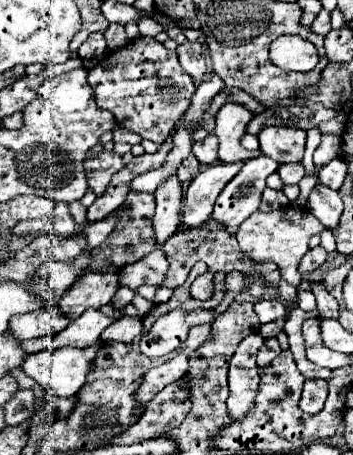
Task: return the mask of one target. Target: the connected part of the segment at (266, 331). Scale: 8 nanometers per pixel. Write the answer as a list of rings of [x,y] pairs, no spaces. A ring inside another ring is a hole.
[[[287,311],[287,315],[285,317],[281,317],[281,319],[277,319],[277,321],[271,321],[271,323],[265,323],[265,325],[261,325],[261,335],[263,337],[275,337],[279,331],[283,331],[283,323],[285,323],[285,319],[289,317],[289,311]]]

